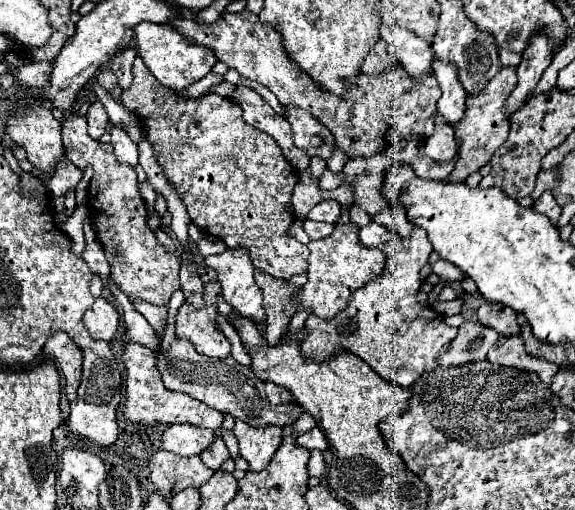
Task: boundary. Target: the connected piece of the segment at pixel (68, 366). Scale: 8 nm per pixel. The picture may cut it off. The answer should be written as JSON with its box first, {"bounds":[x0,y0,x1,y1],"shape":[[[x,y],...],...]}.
{"bounds":[43,333,81,401],"shape":[[[55,333],[43,347],[43,355],[55,363],[59,373],[65,377],[65,395],[75,401],[77,387],[81,381],[81,349],[71,341],[67,333]]]}

